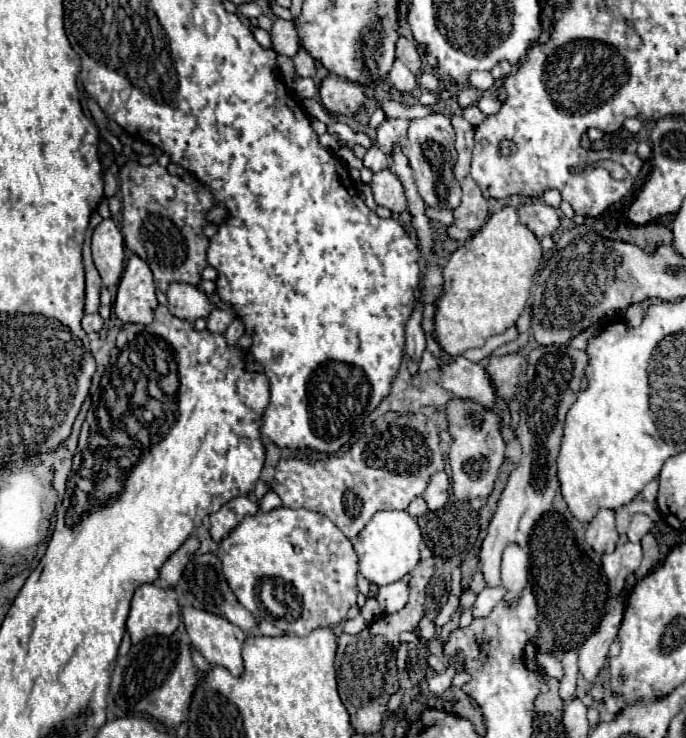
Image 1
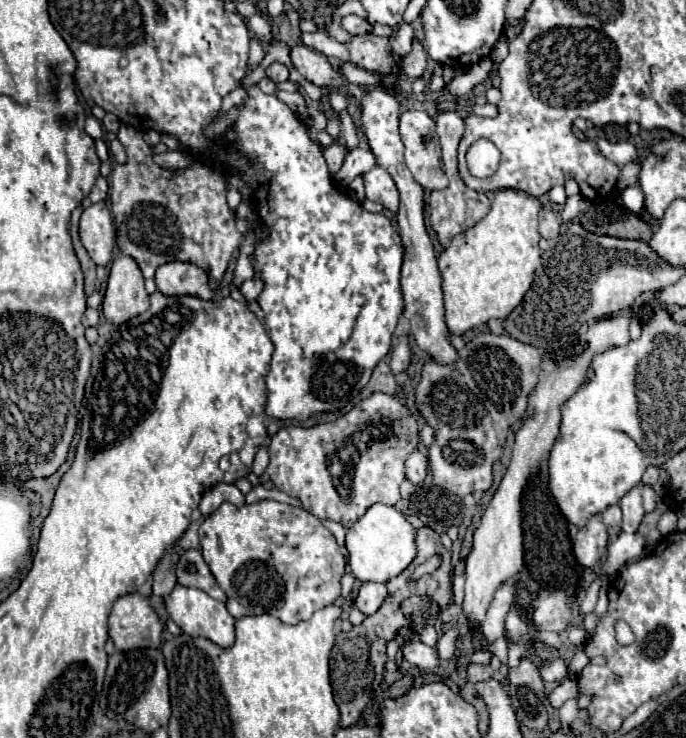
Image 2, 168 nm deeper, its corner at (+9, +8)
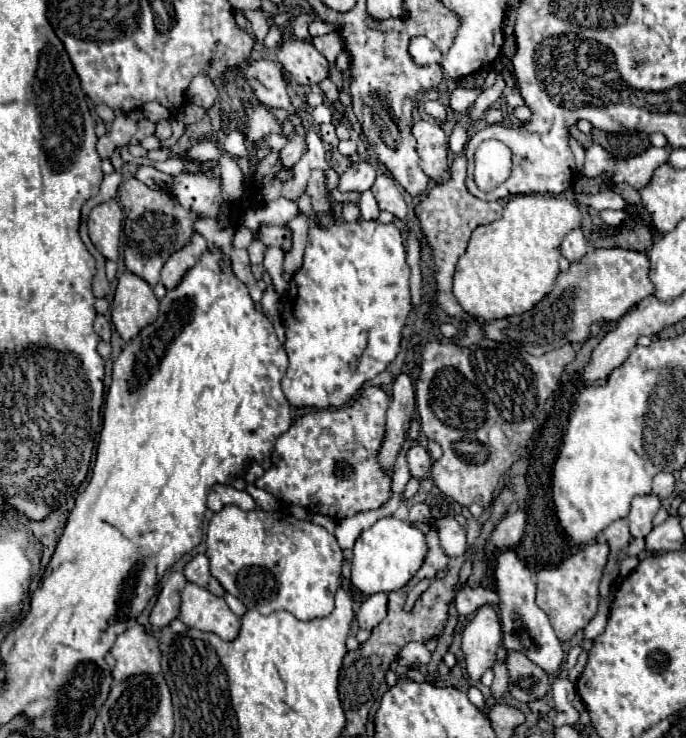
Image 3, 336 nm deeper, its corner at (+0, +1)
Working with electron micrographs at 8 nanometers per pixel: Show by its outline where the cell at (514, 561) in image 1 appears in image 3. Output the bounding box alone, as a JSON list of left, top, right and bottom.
[491,663,509,701]

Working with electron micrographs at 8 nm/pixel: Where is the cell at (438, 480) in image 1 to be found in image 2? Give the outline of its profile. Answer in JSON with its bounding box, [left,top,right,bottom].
[406,450,428,486]

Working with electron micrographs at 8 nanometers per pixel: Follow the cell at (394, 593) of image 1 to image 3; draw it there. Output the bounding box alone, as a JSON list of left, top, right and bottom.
[357,593,387,631]

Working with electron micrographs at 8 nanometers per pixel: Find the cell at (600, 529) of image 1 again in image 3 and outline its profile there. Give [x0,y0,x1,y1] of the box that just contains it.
[535,541,609,643]

